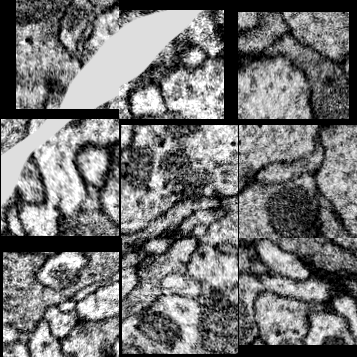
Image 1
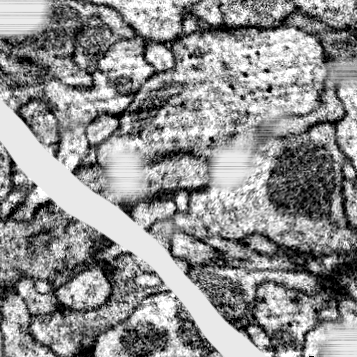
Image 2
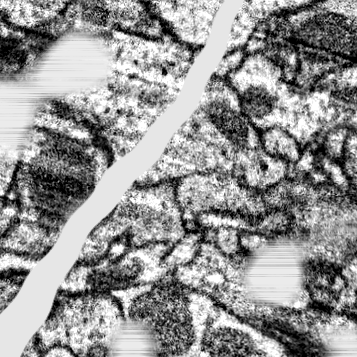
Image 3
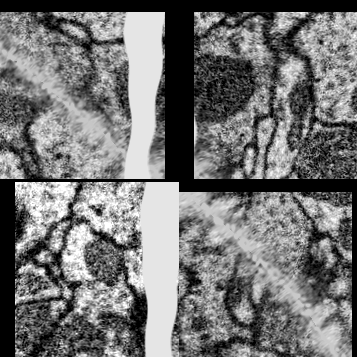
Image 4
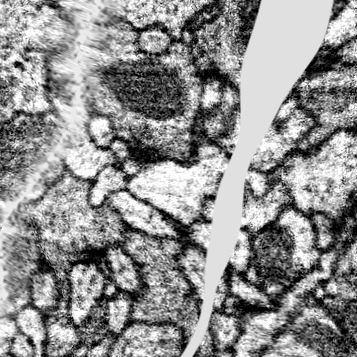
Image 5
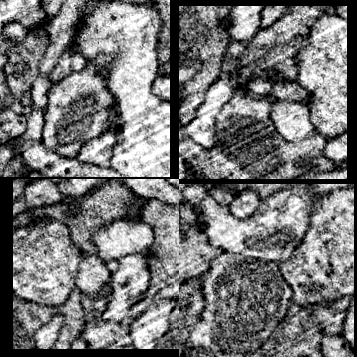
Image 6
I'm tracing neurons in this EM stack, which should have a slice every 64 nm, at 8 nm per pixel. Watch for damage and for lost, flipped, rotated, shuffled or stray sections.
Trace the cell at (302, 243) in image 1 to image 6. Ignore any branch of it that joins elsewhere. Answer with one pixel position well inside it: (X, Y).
(251, 155)

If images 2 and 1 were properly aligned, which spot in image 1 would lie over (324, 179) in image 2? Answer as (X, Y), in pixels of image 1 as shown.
(306, 214)

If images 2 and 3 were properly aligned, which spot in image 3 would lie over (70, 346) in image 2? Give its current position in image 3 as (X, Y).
(308, 352)

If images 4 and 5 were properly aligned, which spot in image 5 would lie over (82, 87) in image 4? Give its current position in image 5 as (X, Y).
(206, 81)

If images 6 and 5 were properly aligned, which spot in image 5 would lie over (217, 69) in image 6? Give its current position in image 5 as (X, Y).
(231, 84)

